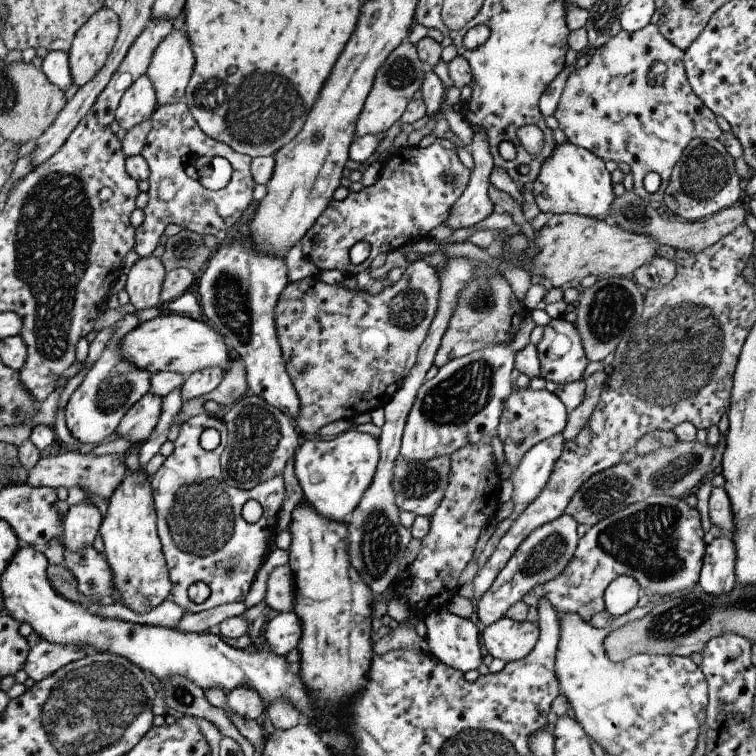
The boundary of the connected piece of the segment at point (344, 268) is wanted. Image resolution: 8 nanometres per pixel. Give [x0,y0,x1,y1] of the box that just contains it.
[302,139,471,276]

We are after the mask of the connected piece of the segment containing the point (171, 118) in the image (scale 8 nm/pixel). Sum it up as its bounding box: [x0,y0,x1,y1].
[133,100,256,257]

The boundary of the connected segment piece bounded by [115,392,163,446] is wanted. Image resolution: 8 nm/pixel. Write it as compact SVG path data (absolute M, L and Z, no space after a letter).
M146 393L122 417L115 430L117 438L125 438L132 446L140 445L151 435L160 420L163 398Z

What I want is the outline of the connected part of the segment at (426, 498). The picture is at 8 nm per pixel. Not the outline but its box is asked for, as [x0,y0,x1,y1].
[392,456,451,517]

